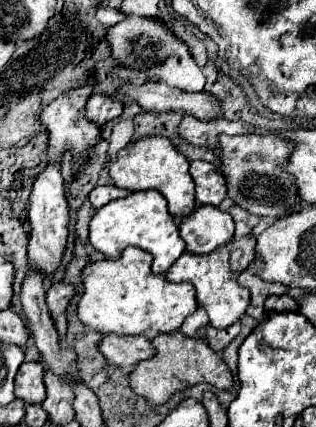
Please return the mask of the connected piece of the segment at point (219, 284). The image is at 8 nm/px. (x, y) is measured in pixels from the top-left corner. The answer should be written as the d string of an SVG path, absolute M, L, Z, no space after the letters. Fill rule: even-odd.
M247 235L241 239L231 241L229 245L223 245L223 249L217 249L213 257L199 257L191 253L183 253L165 273L167 281L187 281L197 289L197 303L207 311L209 321L215 329L227 329L231 327L249 307L249 293L247 289L237 285L237 275L249 267L249 263L255 257L255 235ZM241 249L239 259L239 271L231 271L229 257L233 251Z

